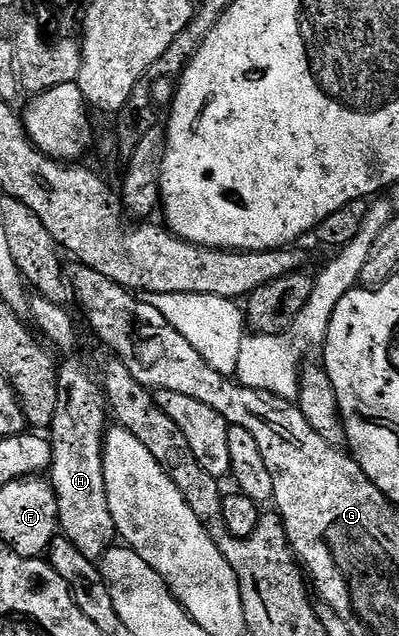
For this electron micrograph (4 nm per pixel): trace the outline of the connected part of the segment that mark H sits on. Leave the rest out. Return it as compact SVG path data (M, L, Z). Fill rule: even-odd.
M74 359L63 360L58 367L56 415L48 430L52 447L48 480L54 486L61 536L67 537L80 555L98 563L118 537L116 523L112 523L112 511L108 511L102 462L108 406L99 378L94 378L80 362L70 360Z

